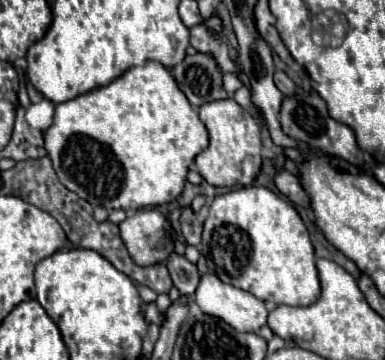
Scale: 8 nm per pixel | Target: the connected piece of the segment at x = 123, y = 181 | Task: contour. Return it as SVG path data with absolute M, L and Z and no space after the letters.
M158 62L132 66L108 86L100 86L56 104L54 122L44 132L44 148L60 182L92 206L104 206L106 210L140 210L176 200L184 190L190 164L206 146L208 130L198 118L198 110L190 106L186 96L182 96L182 90L168 68Z

